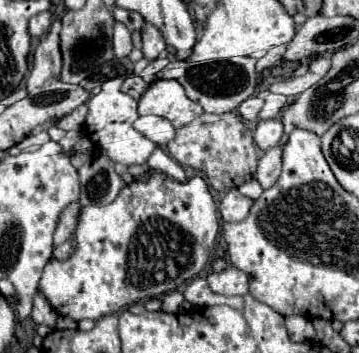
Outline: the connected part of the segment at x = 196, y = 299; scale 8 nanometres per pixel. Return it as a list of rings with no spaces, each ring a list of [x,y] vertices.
[[[195,278],[187,288],[185,288],[185,300],[197,308],[203,306],[217,306],[217,304],[227,304],[231,308],[243,310],[243,298],[241,296],[221,296],[211,292],[211,288],[207,288],[207,282],[203,278]]]

